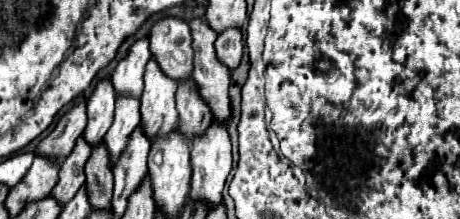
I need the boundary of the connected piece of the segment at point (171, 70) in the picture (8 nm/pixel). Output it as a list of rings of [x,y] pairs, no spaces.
[[[160,20],[150,34],[150,52],[168,78],[176,82],[192,78],[194,48],[190,26],[184,20]]]

